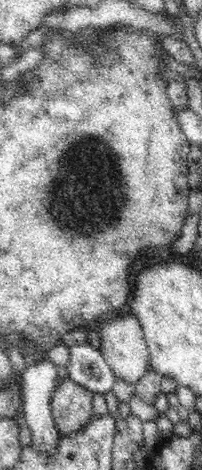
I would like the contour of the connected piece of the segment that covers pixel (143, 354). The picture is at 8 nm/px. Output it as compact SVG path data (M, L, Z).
M129 311L101 324L100 351L116 378L127 384L137 384L150 367L150 354L141 323Z

